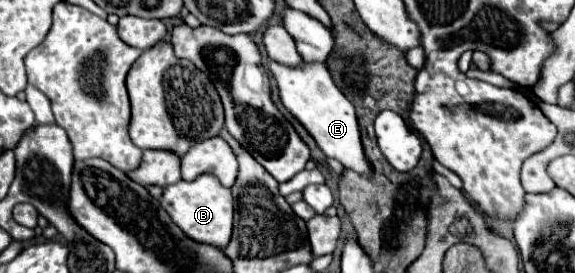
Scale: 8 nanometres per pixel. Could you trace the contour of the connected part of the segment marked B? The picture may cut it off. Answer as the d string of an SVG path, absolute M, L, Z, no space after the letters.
M200 174L196 180L180 180L176 184L164 186L160 204L170 214L174 224L182 228L184 234L198 242L210 242L212 246L224 248L230 242L232 218L234 218L234 198L230 188L222 186L214 174Z

